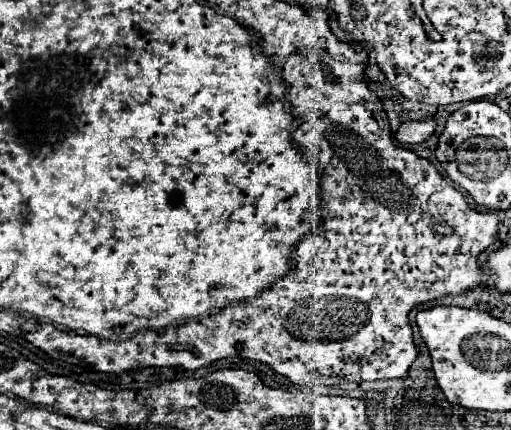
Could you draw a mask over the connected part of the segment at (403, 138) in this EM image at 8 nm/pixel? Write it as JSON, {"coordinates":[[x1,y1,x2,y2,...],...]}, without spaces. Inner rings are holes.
{"coordinates":[[408,120,408,122,402,122,398,132,396,132,396,140,400,144,418,144,418,142,424,142,432,132,434,132,434,122,428,120,428,122,414,122,414,120]]}

